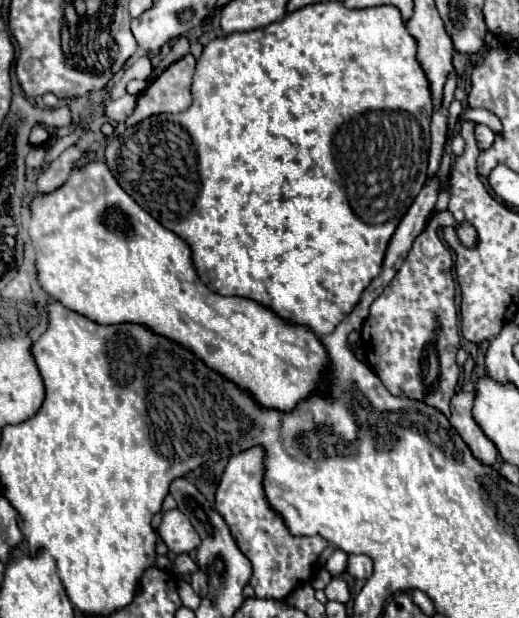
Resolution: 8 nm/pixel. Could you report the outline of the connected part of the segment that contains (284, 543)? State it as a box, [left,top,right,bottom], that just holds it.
[216,446,328,598]

